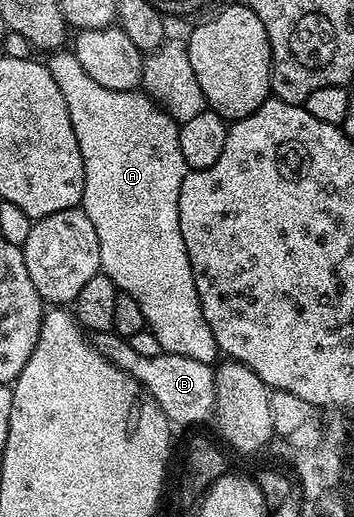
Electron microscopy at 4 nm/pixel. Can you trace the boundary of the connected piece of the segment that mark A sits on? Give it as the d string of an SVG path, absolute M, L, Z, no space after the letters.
M72 52L50 53L47 58L47 65L51 76L55 76L55 84L59 84L59 92L63 92L63 96L67 100L67 108L71 116L71 128L75 128L75 136L79 140L79 152L83 156L83 168L85 169L80 209L84 210L87 220L91 220L92 226L95 227L95 236L99 236L100 273L106 274L117 285L120 293L131 296L131 300L135 300L135 304L139 304L139 308L143 311L145 317L147 329L155 336L155 340L159 340L164 353L191 356L191 360L199 360L210 364L216 363L219 358L217 341L211 332L211 324L207 324L207 316L203 316L203 308L199 304L199 292L195 288L195 280L191 272L191 260L187 256L187 248L183 244L183 232L179 232L179 188L185 179L187 167L183 160L183 152L179 152L178 123L174 122L144 92L138 92L136 89L112 91L95 83L91 80L91 77L87 76L87 73L83 72L83 68L79 66L79 61Z

